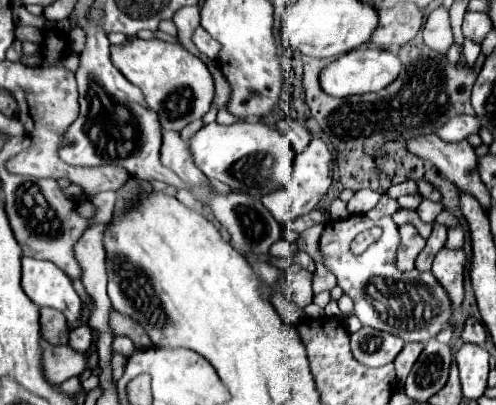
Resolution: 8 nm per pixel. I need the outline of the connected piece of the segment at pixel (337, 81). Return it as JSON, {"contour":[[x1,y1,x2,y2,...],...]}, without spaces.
{"contour":[[362,47,362,49,352,49,350,53,342,55,340,59,332,61,326,69,322,69,320,85,328,95,334,95,334,97,362,95,362,93,380,91,388,87,398,79,400,73,402,73,402,61,394,51,380,49,380,47]]}

